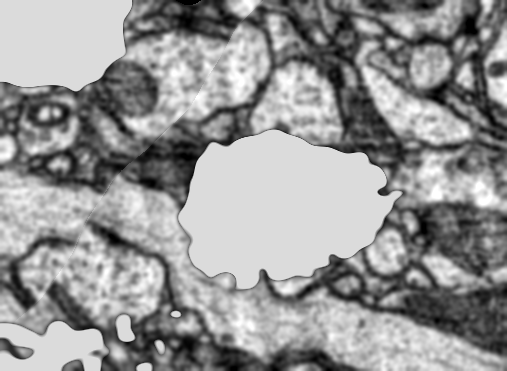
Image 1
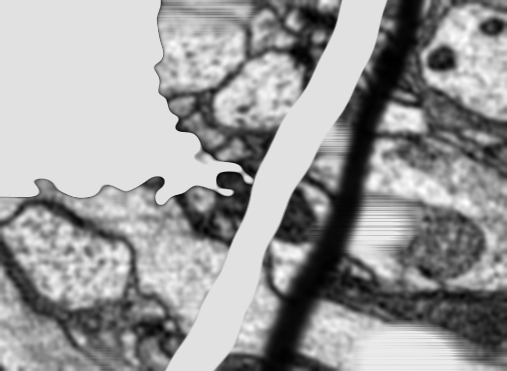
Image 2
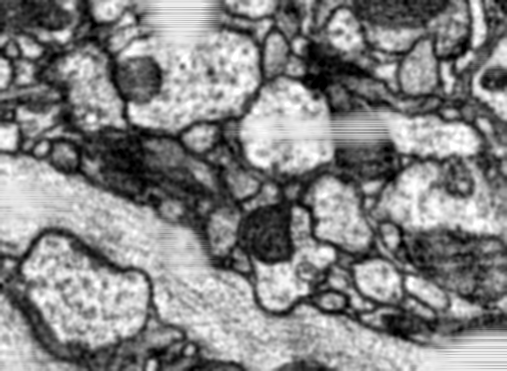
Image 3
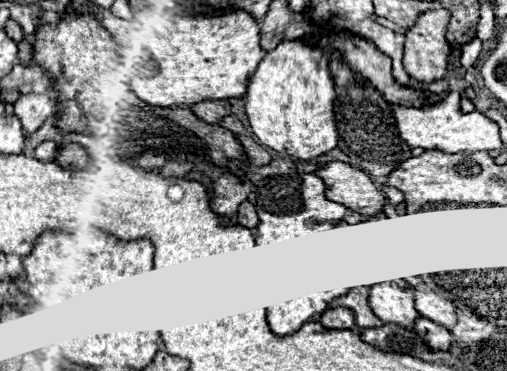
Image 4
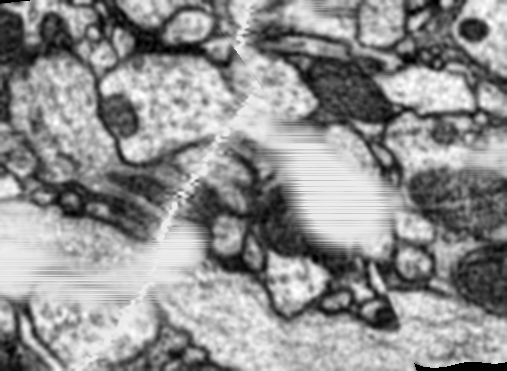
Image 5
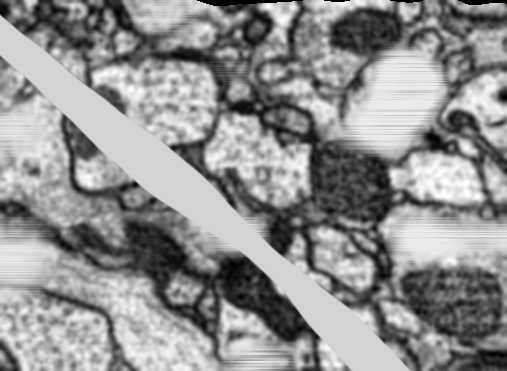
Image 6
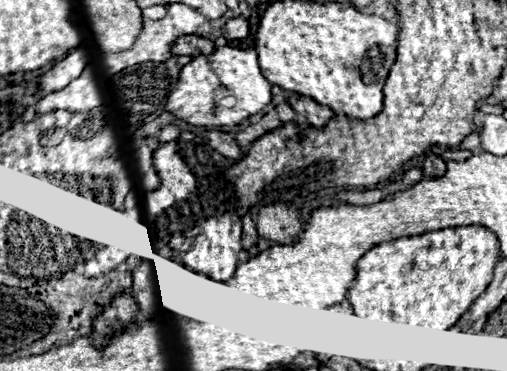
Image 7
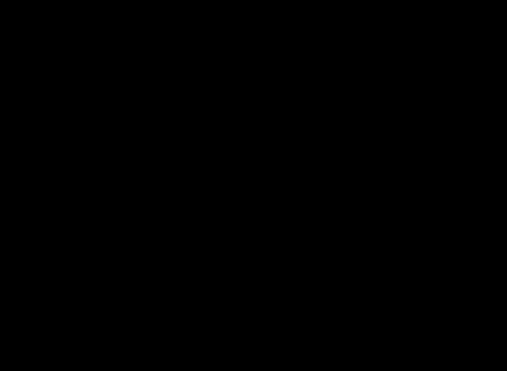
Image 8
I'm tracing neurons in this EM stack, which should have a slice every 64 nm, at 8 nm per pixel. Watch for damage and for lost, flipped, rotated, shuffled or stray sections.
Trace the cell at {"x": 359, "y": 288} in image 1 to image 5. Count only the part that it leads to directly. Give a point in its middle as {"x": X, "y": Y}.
{"x": 342, "y": 300}

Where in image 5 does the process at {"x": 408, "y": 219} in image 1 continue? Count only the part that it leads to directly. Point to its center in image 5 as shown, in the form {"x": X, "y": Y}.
{"x": 385, "y": 158}

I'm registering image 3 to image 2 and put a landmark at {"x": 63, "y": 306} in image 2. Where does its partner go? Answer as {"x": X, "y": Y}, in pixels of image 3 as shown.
{"x": 85, "y": 343}

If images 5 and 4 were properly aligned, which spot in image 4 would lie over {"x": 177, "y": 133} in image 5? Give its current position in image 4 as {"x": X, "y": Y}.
{"x": 200, "y": 89}

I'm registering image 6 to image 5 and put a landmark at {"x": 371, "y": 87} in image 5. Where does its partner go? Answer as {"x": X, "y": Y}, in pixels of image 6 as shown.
{"x": 374, "y": 171}

